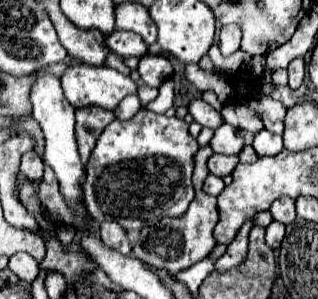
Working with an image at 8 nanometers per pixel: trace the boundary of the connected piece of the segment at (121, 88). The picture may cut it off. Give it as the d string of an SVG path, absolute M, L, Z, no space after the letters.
M68 67L60 81L66 99L78 109L96 105L114 111L126 95L138 91L138 85L128 75L110 67Z

